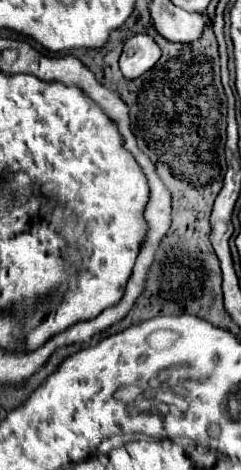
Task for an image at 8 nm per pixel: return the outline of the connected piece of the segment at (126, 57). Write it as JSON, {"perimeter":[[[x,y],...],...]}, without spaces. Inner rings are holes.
{"perimeter":[[[136,34],[124,44],[124,52],[120,56],[120,70],[124,78],[138,78],[148,72],[160,56],[162,50],[152,36]]]}

